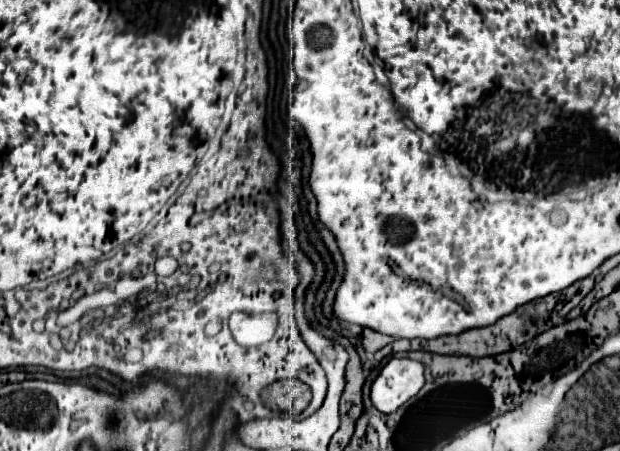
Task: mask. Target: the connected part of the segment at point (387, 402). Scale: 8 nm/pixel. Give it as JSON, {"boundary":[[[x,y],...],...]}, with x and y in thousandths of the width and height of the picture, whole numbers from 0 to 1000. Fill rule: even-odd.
{"boundary":[[[634,794],[598,856],[602,900],[618,918],[634,918],[682,860],[682,812],[660,794]]]}

